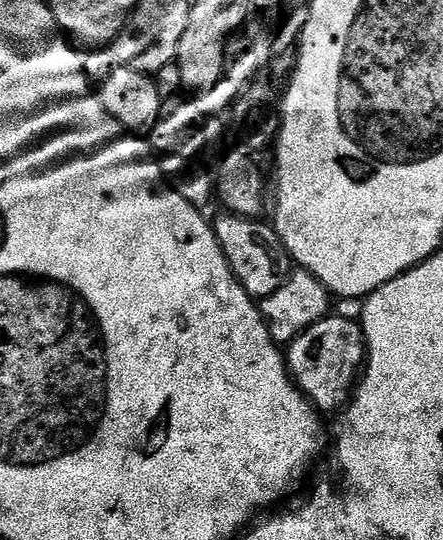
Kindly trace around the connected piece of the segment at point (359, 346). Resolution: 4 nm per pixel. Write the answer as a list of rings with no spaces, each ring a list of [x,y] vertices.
[[[332,313],[295,337],[285,350],[285,355],[290,376],[302,394],[314,404],[315,409],[326,414],[333,409],[341,410],[351,400],[352,390],[365,368],[366,337],[355,318],[352,320]]]

